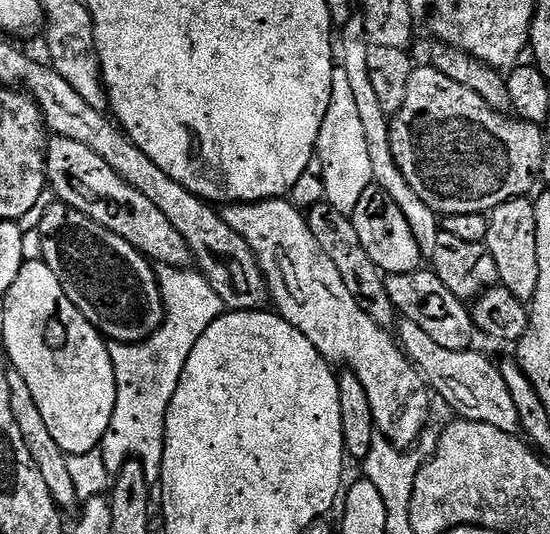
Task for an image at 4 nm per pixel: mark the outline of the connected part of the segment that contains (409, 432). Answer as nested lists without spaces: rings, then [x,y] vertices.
[[[281,197],[278,199],[263,199],[260,203],[234,203],[223,208],[222,214],[224,220],[236,233],[241,235],[243,239],[250,245],[256,259],[260,262],[260,267],[264,270],[264,277],[268,281],[268,288],[270,290],[270,299],[274,304],[276,302],[275,310],[281,317],[284,318],[290,325],[294,325],[306,337],[310,337],[310,341],[318,350],[322,352],[324,358],[333,365],[343,365],[347,370],[355,372],[356,376],[362,381],[362,387],[366,389],[366,395],[370,397],[370,409],[374,413],[374,421],[376,422],[376,430],[380,432],[385,438],[391,440],[402,449],[408,449],[413,446],[412,443],[424,431],[424,426],[428,423],[428,410],[432,407],[432,395],[430,384],[424,378],[419,367],[412,362],[404,353],[403,347],[394,338],[393,332],[386,327],[380,327],[376,323],[374,317],[370,315],[362,304],[354,297],[354,293],[350,293],[350,289],[346,287],[346,281],[342,277],[342,273],[338,273],[338,265],[334,265],[334,261],[330,261],[330,257],[325,253],[324,247],[318,243],[314,237],[314,233],[308,228],[308,221],[303,210],[299,211],[292,203],[287,203],[287,198]]]

